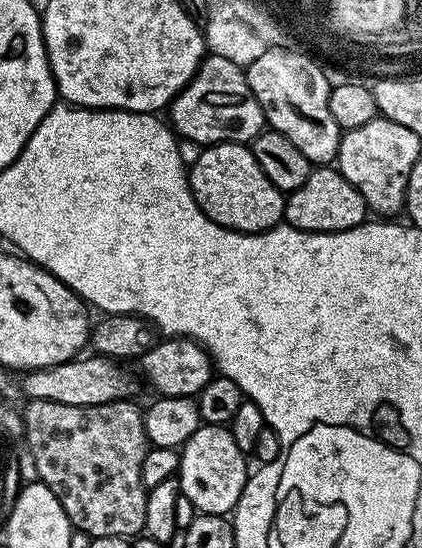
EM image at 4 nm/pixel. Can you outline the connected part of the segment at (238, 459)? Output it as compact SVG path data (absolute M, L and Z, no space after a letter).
M200 424L199 430L181 446L177 472L180 494L187 497L199 513L230 514L247 485L247 461L241 447L233 443L230 428Z

